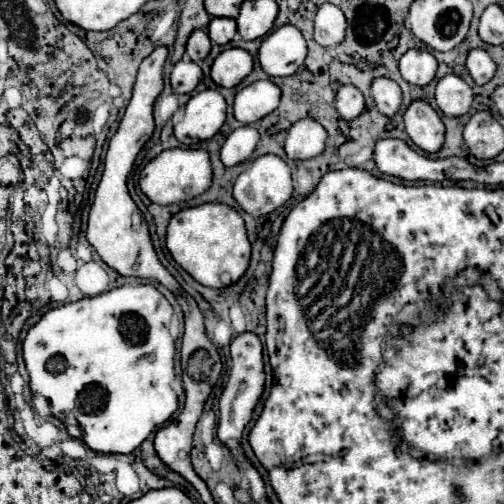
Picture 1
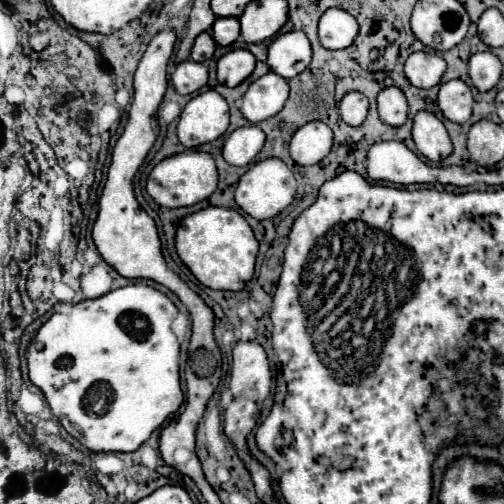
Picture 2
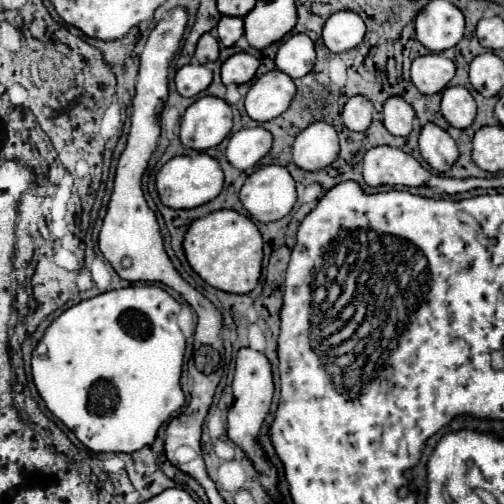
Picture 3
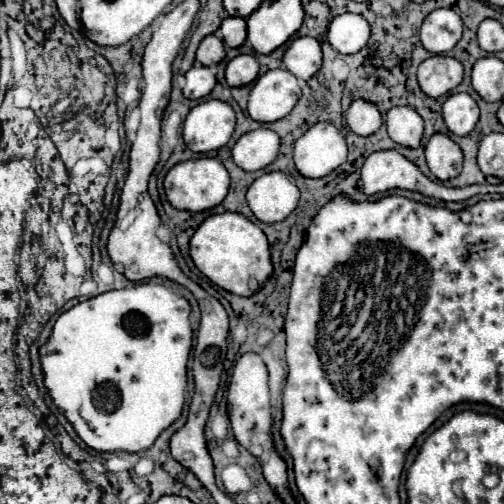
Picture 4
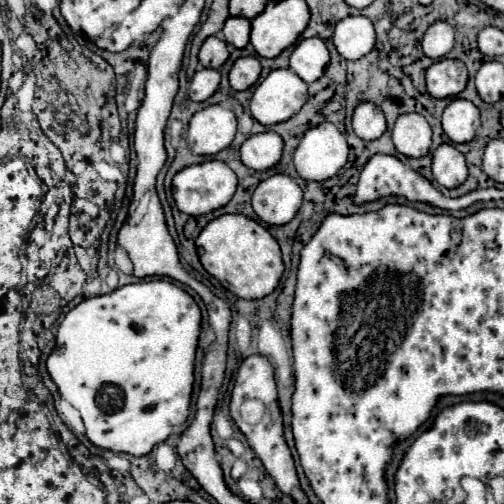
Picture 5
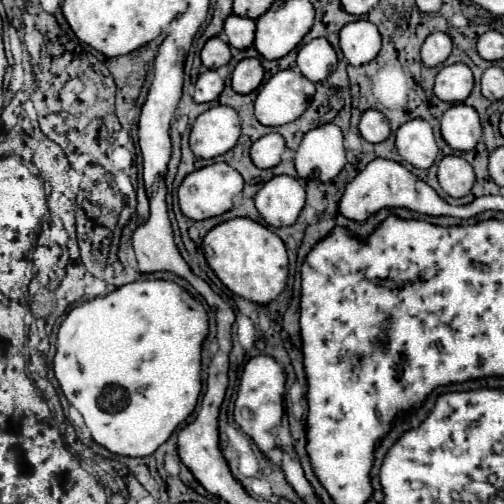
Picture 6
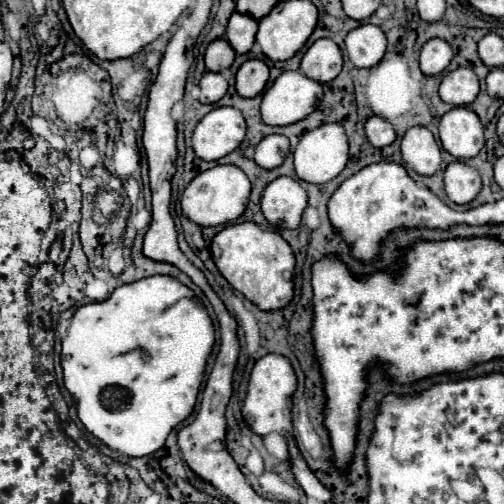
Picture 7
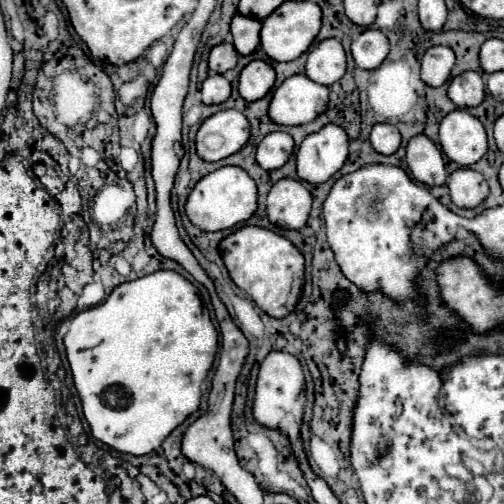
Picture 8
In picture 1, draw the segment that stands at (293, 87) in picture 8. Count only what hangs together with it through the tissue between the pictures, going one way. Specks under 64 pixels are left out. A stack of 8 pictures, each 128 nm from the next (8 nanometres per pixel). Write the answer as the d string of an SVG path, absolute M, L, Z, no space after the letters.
M258 80L242 88L234 98L234 118L252 124L270 114L280 102L280 88L270 80Z

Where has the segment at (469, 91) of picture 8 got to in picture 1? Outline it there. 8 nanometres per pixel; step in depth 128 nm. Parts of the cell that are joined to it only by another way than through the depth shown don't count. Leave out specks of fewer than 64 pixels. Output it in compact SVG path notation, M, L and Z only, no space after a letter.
M412 48L400 58L400 74L408 84L426 86L436 74L438 62L430 50Z

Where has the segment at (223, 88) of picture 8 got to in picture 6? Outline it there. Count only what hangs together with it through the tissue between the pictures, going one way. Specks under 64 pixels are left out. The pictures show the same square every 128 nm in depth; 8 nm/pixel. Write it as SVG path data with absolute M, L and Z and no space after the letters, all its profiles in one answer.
M204 70L198 76L194 100L196 102L212 102L212 100L216 100L220 96L222 88L224 88L224 80L216 74L216 70Z

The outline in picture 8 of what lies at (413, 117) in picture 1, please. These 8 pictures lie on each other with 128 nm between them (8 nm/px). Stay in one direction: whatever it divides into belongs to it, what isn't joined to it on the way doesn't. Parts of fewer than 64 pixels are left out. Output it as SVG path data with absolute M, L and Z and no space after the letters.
M472 168L454 170L448 180L450 198L460 208L476 208L488 196L488 184L484 176Z

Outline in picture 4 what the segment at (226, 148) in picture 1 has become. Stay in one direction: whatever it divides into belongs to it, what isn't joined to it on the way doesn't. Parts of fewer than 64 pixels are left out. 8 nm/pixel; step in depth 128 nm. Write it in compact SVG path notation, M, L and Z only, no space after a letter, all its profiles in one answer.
M258 128L252 132L246 132L238 138L238 142L232 148L232 160L242 170L262 170L270 162L274 162L278 154L280 138L276 132L268 128Z

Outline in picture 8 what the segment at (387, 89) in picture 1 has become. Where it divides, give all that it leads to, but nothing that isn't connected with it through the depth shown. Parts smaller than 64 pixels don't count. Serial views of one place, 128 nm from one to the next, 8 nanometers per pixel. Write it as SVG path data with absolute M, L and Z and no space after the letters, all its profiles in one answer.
M416 134L406 146L406 162L412 176L428 186L440 186L446 182L446 170L442 152L426 134Z

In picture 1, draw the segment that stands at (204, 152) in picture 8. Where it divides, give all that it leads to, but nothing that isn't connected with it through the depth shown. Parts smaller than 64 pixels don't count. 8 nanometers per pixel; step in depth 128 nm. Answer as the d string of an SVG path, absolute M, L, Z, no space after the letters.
M216 90L194 94L184 106L184 118L174 126L174 136L192 146L200 140L210 140L226 120L226 100Z

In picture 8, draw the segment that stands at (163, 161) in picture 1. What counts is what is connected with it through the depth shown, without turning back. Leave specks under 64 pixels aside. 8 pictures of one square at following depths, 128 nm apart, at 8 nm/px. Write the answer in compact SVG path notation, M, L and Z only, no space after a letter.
M222 166L204 178L198 180L186 202L186 216L194 226L206 232L226 230L244 220L248 220L256 210L256 184L254 180L238 166Z

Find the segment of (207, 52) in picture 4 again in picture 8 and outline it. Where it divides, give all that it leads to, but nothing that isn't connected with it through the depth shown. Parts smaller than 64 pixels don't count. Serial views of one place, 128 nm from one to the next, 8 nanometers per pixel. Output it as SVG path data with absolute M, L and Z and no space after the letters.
M218 44L212 48L210 52L210 60L208 60L208 66L212 72L216 74L224 74L226 70L232 70L236 66L236 60L238 60L238 52L232 44Z

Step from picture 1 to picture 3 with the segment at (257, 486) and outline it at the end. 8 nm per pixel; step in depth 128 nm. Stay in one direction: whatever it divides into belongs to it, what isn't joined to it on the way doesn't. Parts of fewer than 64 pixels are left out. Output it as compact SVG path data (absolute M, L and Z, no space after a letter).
M240 348L236 354L236 370L234 370L234 380L232 380L232 392L234 392L234 404L228 410L228 438L244 450L248 460L254 464L256 472L260 474L260 482L264 490L270 490L278 484L278 474L276 468L270 466L270 462L264 458L264 452L256 444L256 436L260 432L260 426L270 410L270 402L274 396L274 378L272 378L272 368L268 358L252 348Z

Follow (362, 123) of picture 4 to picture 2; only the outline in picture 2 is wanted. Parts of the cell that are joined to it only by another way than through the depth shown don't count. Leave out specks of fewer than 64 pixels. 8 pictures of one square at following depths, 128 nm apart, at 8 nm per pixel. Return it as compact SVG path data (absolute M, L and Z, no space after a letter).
M348 92L338 104L340 116L350 126L360 126L368 114L368 98L360 92Z

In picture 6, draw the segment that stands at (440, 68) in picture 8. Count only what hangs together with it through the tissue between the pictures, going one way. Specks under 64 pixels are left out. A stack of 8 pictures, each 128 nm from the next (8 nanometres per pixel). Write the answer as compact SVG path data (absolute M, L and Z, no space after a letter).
M432 32L422 44L422 62L426 66L442 64L452 52L452 38L446 32Z

